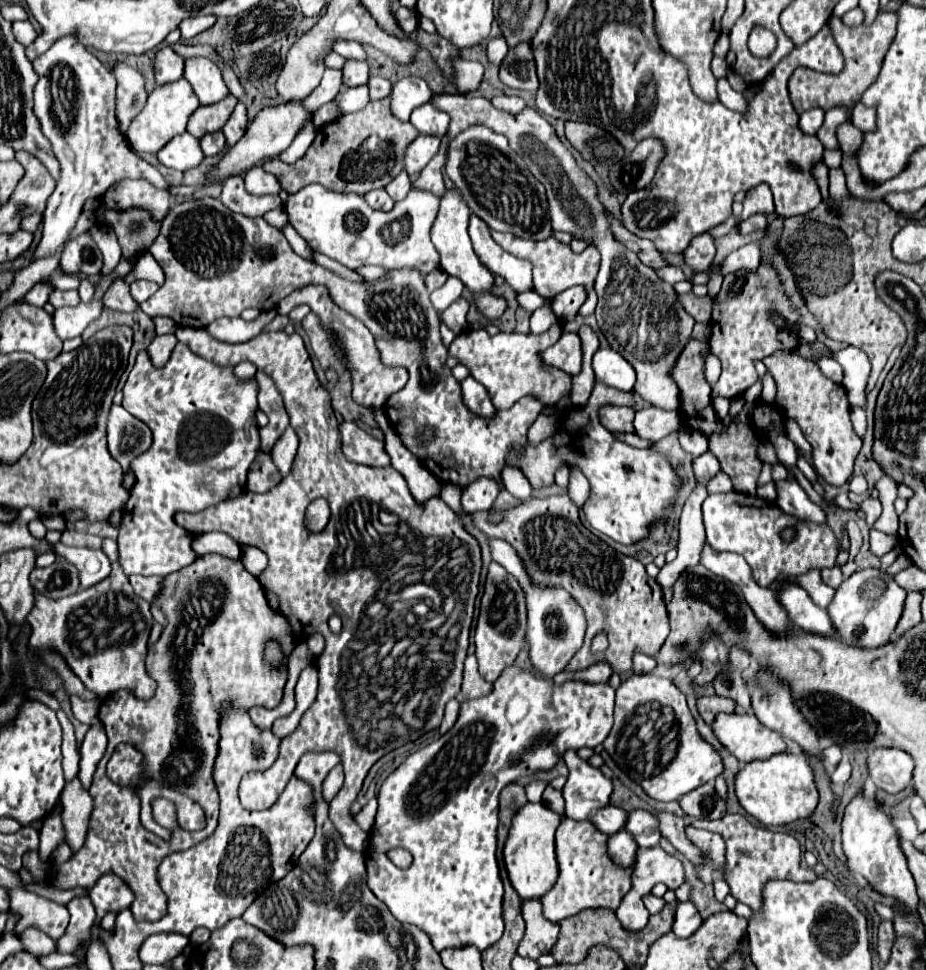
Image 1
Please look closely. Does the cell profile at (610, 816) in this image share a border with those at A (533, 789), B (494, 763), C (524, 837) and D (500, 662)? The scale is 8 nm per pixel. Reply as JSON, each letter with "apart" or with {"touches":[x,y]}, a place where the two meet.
{"A":"apart","B":"apart","C":"apart","D":"apart"}

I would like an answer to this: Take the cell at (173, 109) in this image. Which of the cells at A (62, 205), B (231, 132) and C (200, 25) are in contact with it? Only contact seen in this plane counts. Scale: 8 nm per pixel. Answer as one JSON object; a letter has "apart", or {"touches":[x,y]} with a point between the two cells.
{"A":{"touches":[130,146]},"B":"apart","C":"apart"}

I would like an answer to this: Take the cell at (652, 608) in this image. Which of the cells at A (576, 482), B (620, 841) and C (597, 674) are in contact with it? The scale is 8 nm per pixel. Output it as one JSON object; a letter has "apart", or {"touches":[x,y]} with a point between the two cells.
{"A":{"touches":[573,502]},"B":"apart","C":{"touches":[591,665]}}

